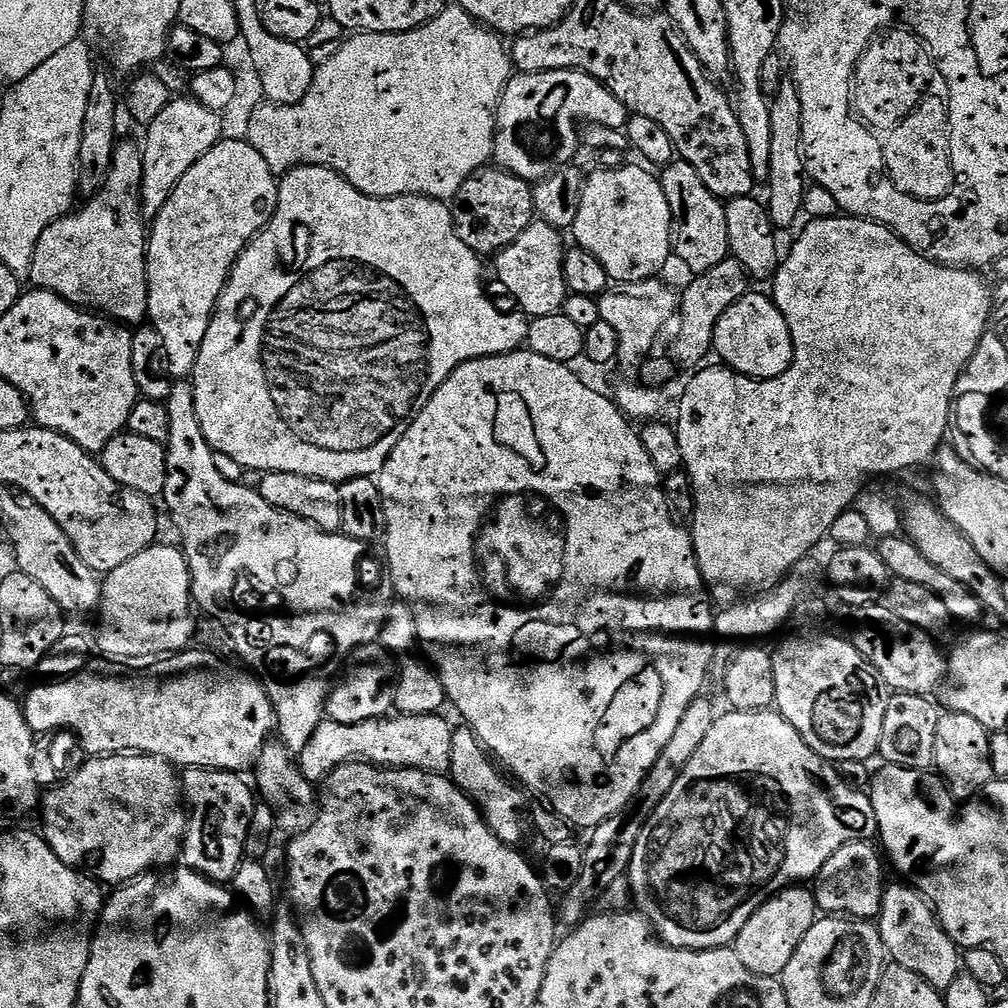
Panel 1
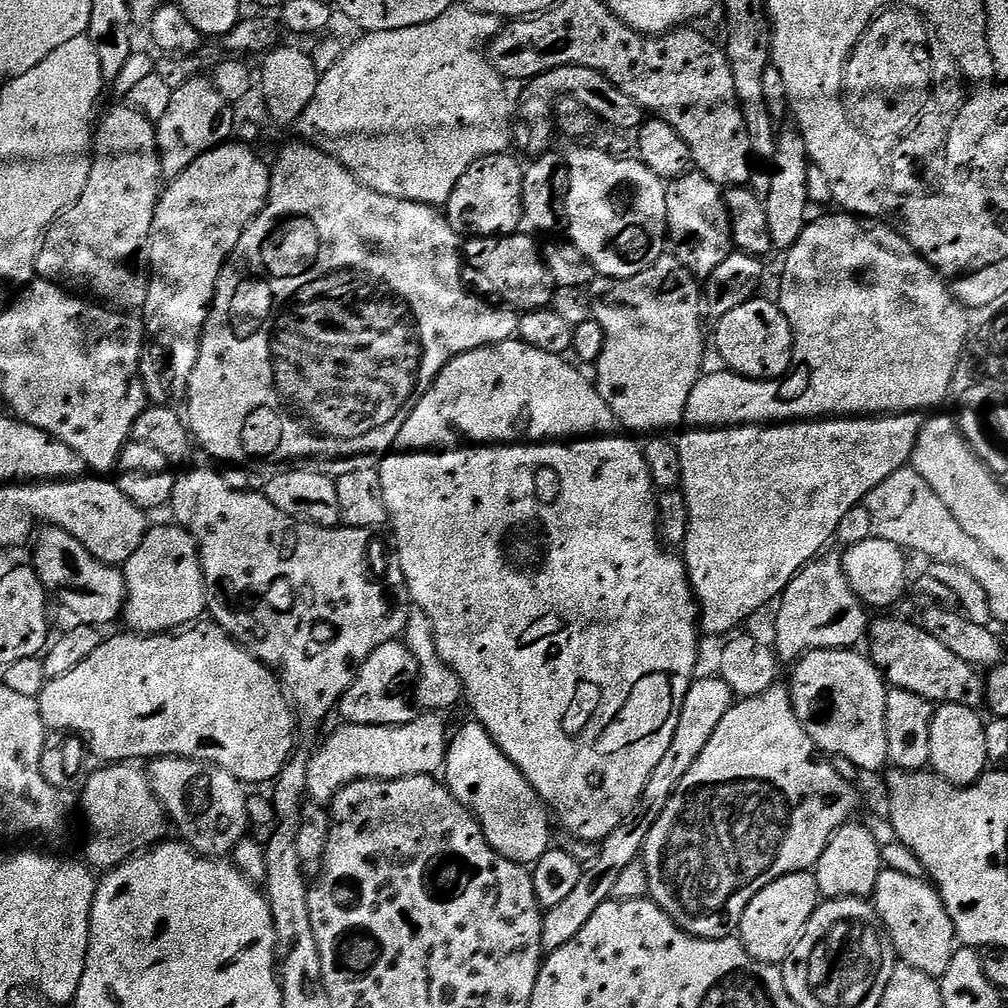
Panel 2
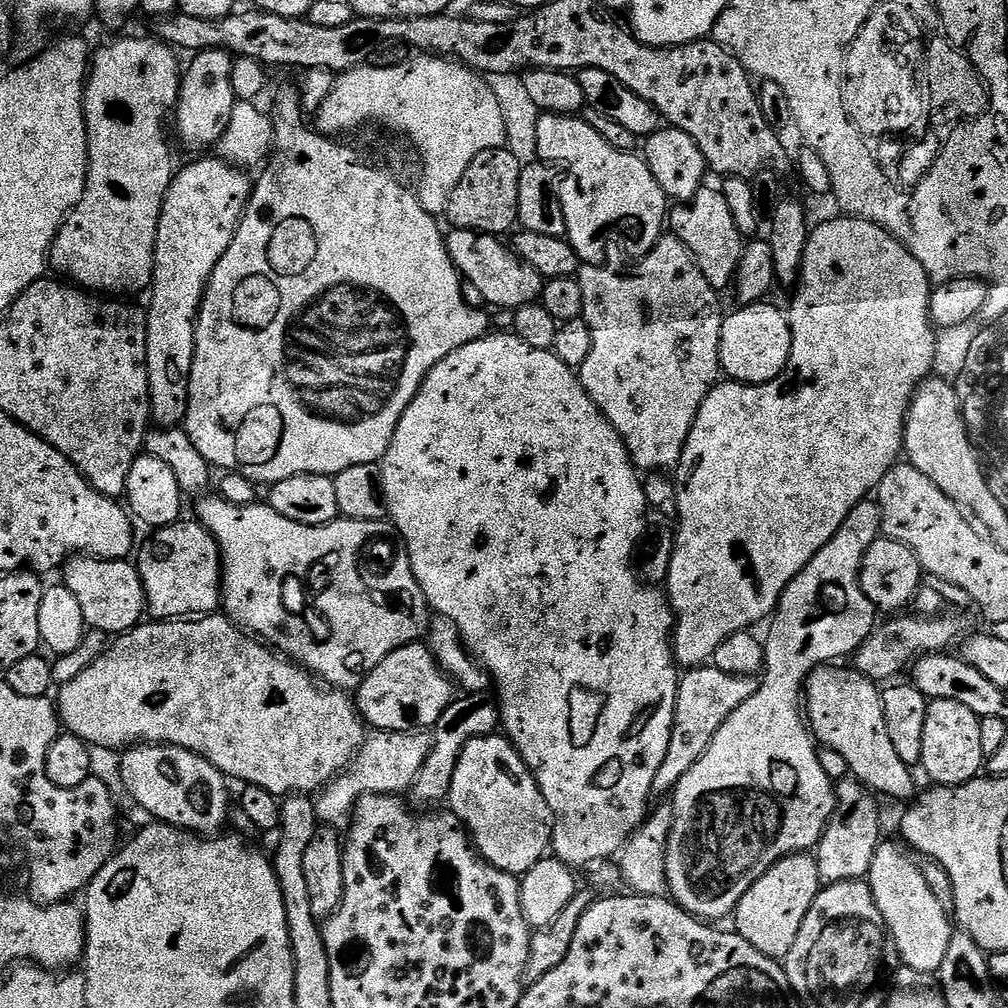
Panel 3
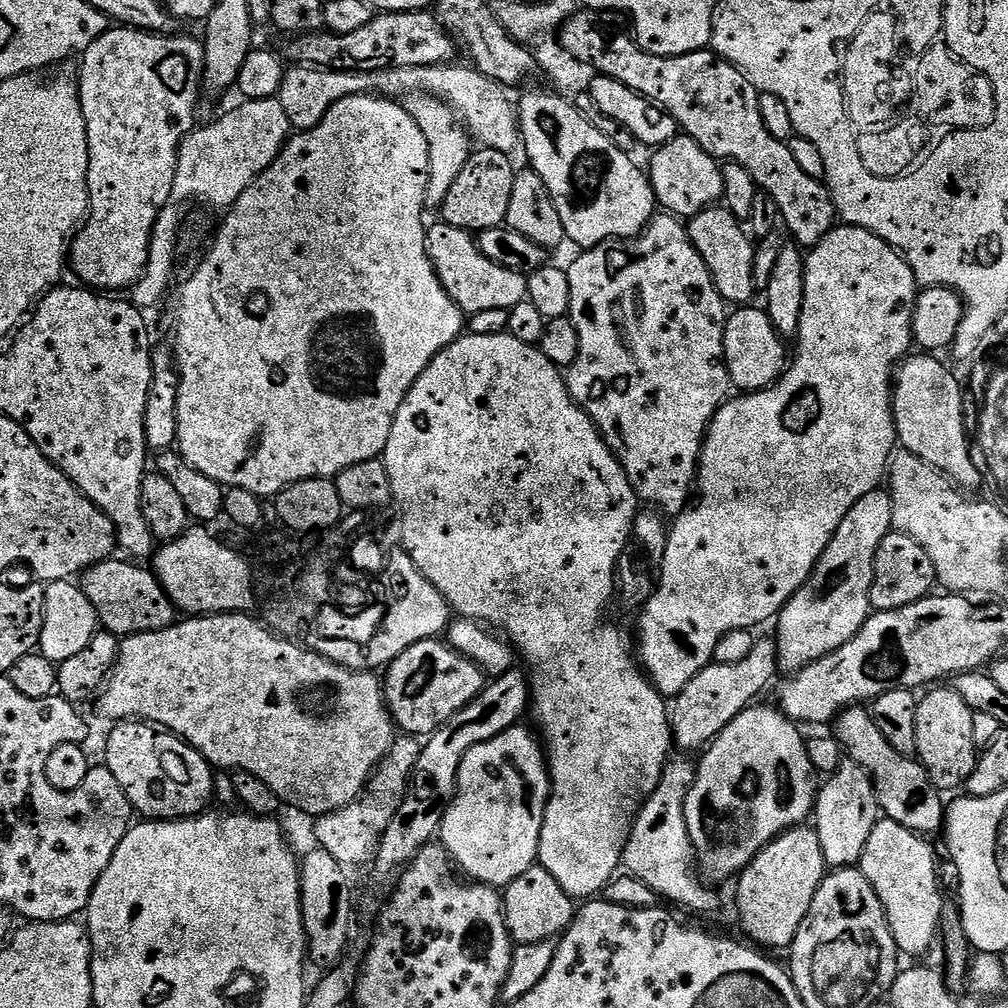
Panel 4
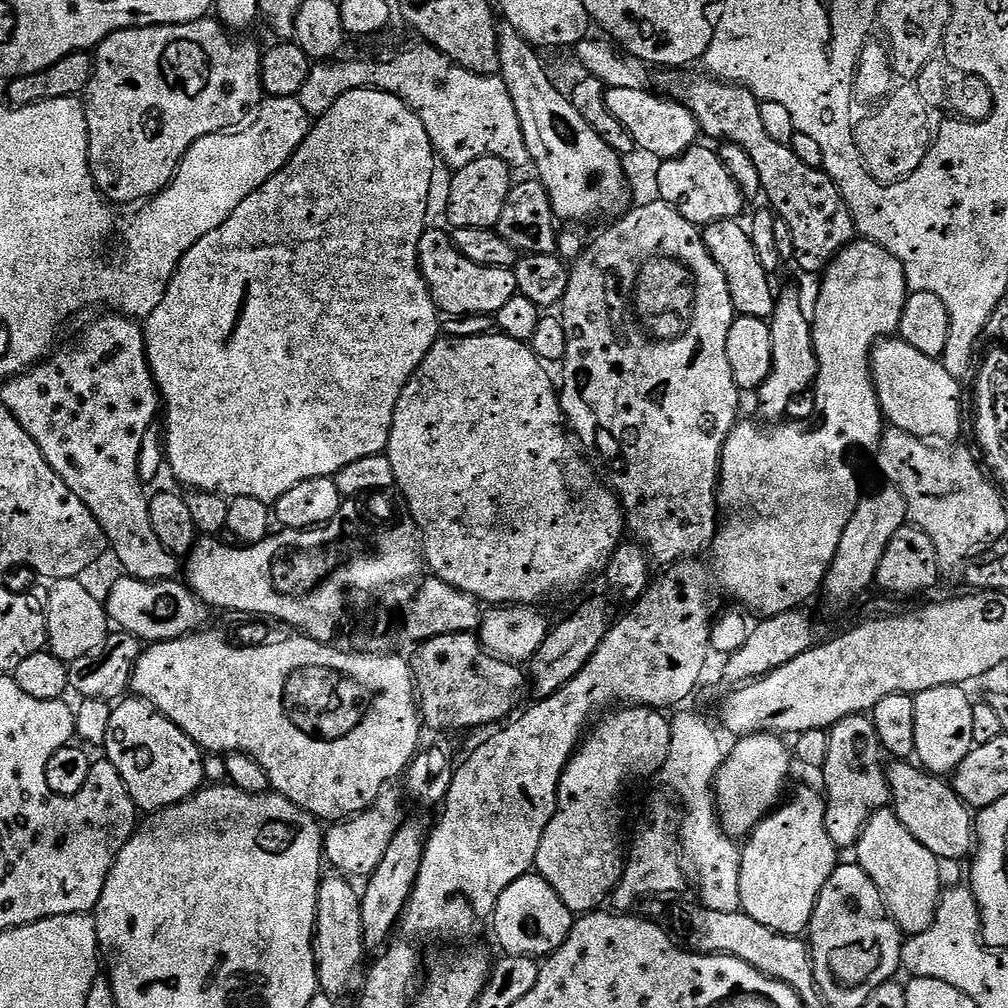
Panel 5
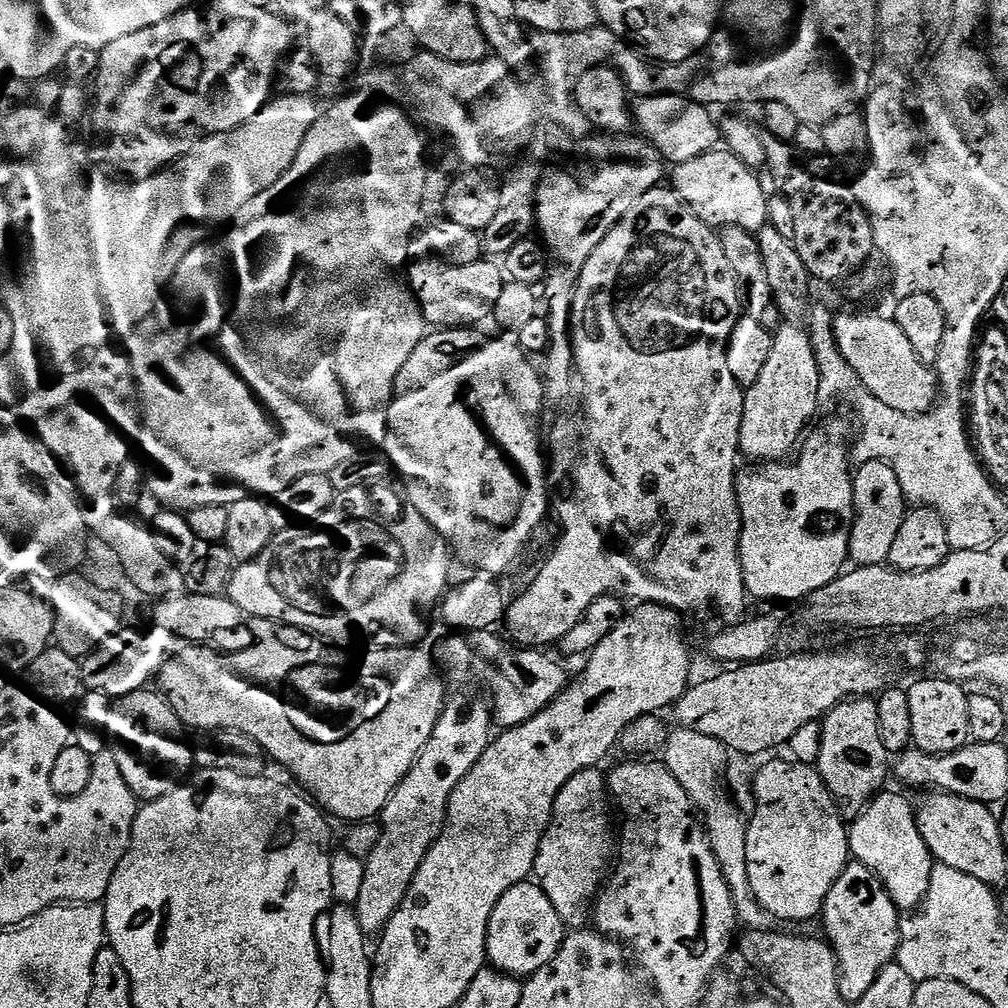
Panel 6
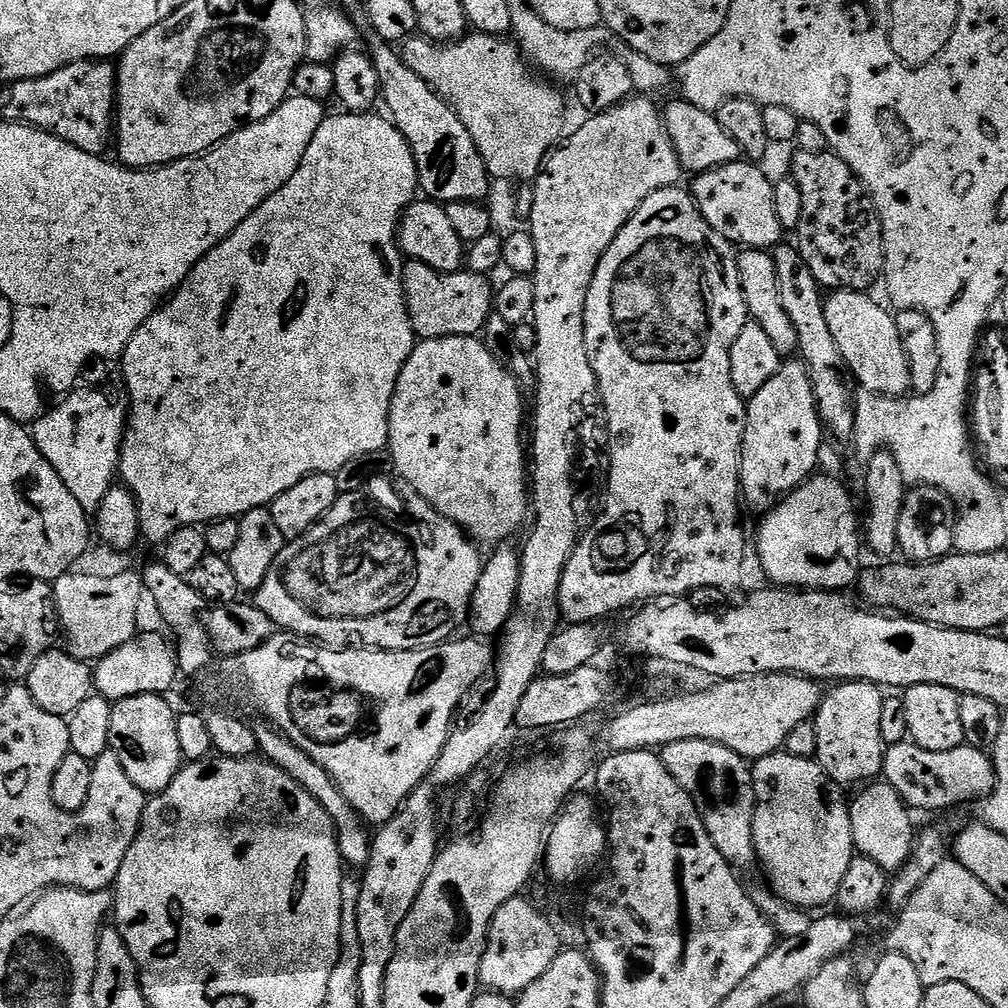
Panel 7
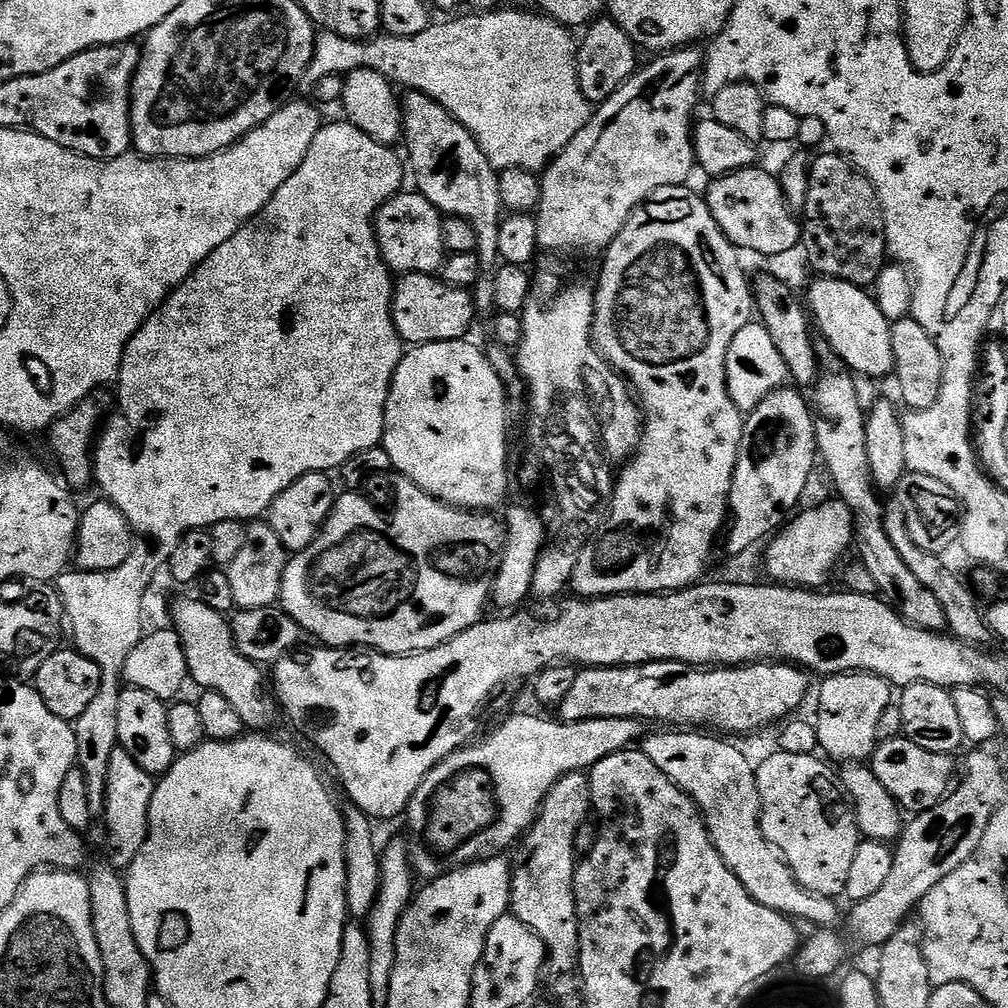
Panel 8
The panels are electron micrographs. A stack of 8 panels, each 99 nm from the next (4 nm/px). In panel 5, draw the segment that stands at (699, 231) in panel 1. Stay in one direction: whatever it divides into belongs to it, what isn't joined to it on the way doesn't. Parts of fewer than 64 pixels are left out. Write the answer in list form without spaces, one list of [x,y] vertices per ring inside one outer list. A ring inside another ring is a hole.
[[[739,219],[723,220],[703,225],[704,245],[706,250],[718,262],[722,274],[726,274],[726,286],[730,286],[730,302],[737,316],[772,319],[772,311],[776,305],[777,293],[772,292],[770,273],[764,269],[758,258],[758,250],[754,250],[754,242],[750,238],[748,228],[740,225]]]

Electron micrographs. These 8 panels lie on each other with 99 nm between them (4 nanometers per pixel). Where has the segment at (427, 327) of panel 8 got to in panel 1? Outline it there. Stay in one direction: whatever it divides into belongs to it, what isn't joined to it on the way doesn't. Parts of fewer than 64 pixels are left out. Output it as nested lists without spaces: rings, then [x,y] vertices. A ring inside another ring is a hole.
[[[536,218],[518,234],[512,244],[495,253],[496,276],[500,284],[517,300],[519,311],[531,318],[561,311],[564,299],[570,295],[564,281],[564,254],[566,243],[561,229]]]

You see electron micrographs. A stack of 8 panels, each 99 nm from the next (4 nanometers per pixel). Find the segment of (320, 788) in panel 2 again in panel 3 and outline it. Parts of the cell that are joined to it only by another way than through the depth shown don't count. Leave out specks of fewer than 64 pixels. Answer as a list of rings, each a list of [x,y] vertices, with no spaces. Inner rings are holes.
[[[373,731],[357,752],[355,760],[340,773],[331,784],[321,788],[315,797],[316,819],[326,828],[347,829],[351,823],[353,808],[362,796],[394,796],[411,789],[426,754],[430,754],[432,737],[423,732],[381,732]]]

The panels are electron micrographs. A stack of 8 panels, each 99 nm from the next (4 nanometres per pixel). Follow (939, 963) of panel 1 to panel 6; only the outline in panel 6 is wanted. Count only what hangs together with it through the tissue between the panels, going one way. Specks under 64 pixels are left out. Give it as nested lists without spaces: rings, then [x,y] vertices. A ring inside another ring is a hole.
[[[885,790],[851,821],[848,829],[848,850],[851,859],[864,864],[884,883],[901,913],[908,914],[919,908],[930,890],[932,852],[920,833],[916,821],[917,809],[903,796],[905,793]]]

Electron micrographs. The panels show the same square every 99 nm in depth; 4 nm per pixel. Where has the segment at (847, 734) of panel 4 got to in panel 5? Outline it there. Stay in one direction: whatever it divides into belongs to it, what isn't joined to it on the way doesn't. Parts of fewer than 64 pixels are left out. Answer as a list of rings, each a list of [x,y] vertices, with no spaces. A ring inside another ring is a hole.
[[[896,762],[893,768],[887,769],[888,789],[892,791],[890,807],[896,817],[934,854],[937,860],[960,860],[971,857],[974,852],[976,833],[974,816],[967,804],[952,788],[947,779],[941,778],[912,762]]]

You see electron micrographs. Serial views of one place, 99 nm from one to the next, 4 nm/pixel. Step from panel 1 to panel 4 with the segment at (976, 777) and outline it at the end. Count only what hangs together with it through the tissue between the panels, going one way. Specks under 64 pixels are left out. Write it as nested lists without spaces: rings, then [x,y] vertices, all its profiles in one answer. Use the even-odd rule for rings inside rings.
[[[936,686],[923,695],[919,697],[916,756],[928,771],[933,786],[941,790],[963,789],[970,774],[974,774],[978,759],[974,742],[974,712],[966,702],[962,702],[962,694],[958,694],[955,687]]]

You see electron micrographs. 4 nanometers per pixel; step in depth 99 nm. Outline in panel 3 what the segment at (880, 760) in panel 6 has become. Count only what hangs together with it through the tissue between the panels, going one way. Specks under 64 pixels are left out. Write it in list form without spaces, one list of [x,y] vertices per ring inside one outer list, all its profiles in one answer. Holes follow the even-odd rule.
[[[855,778],[839,781],[835,789],[836,808],[814,849],[818,874],[825,885],[865,879],[874,862],[876,848],[882,843],[877,797]]]

